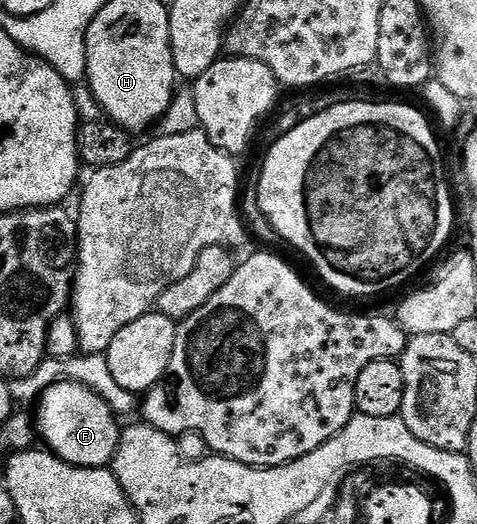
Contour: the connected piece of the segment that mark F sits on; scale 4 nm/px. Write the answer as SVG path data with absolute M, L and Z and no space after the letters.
M54 383L37 400L37 431L46 450L78 467L107 467L119 452L117 412L103 396L83 383Z

